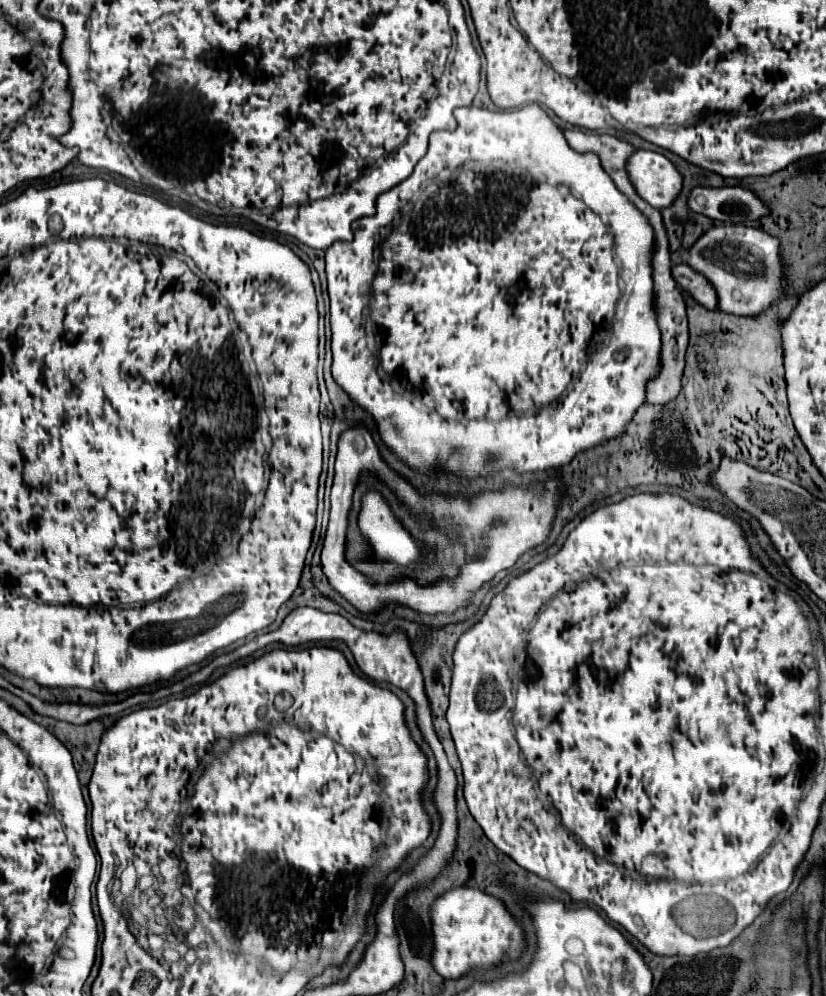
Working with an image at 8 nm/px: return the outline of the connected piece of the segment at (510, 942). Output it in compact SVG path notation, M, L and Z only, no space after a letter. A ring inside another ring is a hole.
M451 889L431 905L431 965L443 979L457 979L471 967L491 967L523 949L523 931L495 897L477 889Z

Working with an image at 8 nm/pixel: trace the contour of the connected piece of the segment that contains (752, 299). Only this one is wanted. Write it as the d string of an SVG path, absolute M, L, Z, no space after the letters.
M721 225L703 233L687 253L687 265L701 273L715 289L719 309L735 315L757 315L775 301L781 291L779 241L745 225Z

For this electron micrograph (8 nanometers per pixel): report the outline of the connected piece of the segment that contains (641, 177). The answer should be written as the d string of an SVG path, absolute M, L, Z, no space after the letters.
M635 151L627 159L627 175L639 197L657 209L669 207L681 191L681 175L661 153Z

